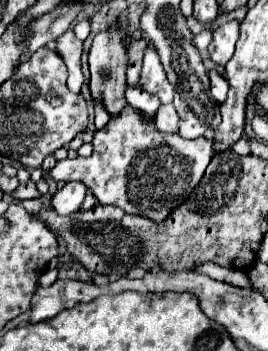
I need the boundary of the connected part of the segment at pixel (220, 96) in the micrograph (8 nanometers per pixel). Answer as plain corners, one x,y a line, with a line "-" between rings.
210,70
210,82
212,82
212,96
218,102
224,102
228,96
228,80
224,80
222,74
218,74
216,70

